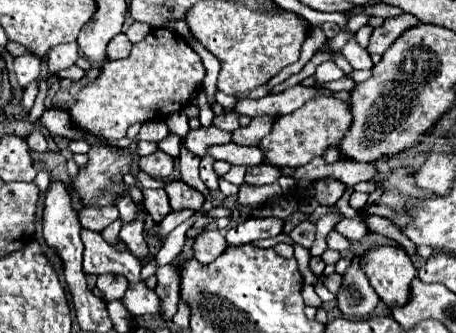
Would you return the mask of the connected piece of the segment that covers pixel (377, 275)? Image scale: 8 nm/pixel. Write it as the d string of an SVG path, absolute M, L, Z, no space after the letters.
M373 246L365 250L365 272L369 284L387 306L407 302L409 284L417 274L405 250L393 246Z

